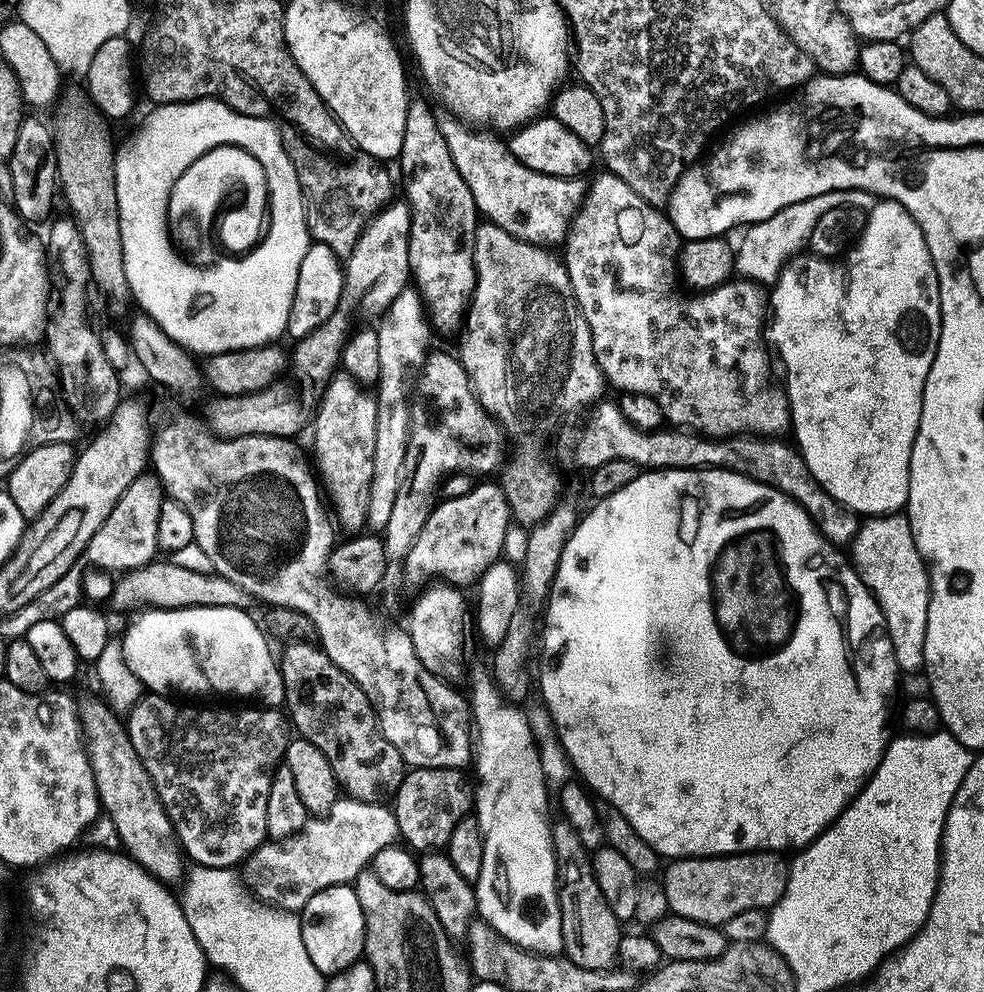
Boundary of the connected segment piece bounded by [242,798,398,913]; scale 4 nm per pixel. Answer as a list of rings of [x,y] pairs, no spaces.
[[[337,798],[323,813],[313,815],[297,832],[289,836],[272,838],[259,844],[247,860],[243,861],[242,884],[249,893],[262,904],[271,904],[273,908],[281,908],[285,912],[299,913],[301,908],[322,890],[339,884],[352,884],[357,874],[363,871],[386,846],[397,843],[396,814],[384,802],[370,800],[353,800],[351,798]]]

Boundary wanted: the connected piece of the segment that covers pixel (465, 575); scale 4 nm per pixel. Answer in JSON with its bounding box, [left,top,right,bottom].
[406,483,514,586]

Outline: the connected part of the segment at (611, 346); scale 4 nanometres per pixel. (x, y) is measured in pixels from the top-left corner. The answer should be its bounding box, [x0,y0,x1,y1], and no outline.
[562,170,790,438]

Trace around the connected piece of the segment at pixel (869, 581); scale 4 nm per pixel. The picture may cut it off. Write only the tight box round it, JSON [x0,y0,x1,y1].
[850,514,932,673]

